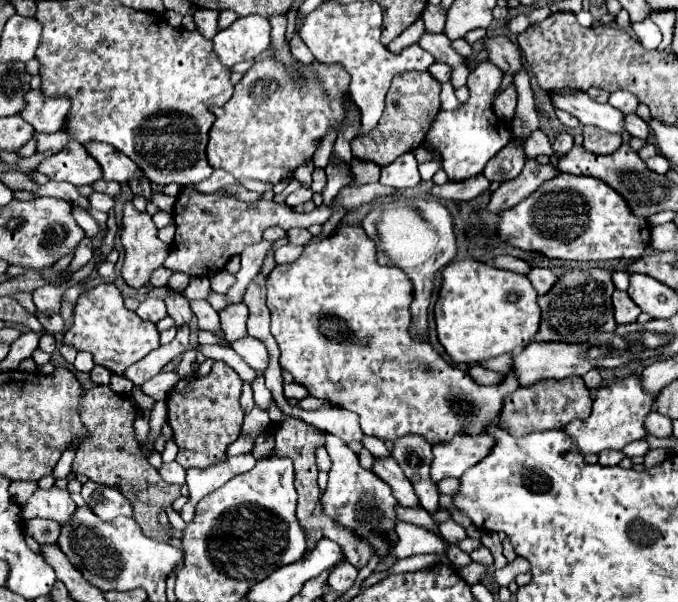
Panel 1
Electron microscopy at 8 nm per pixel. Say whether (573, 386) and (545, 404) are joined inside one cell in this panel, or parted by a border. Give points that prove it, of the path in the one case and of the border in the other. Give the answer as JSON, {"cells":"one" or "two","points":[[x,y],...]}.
{"cells":"one","points":[[556,387]]}

